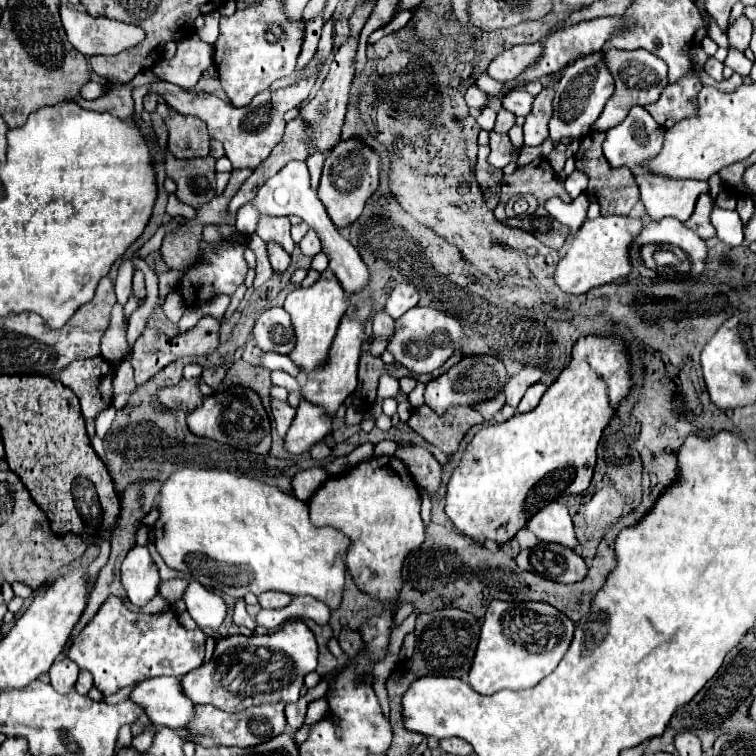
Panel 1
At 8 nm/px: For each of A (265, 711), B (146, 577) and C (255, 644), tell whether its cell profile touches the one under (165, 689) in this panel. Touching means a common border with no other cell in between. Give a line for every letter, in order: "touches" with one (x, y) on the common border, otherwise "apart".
A: touches (192, 719)
B: apart
C: touches (185, 693)

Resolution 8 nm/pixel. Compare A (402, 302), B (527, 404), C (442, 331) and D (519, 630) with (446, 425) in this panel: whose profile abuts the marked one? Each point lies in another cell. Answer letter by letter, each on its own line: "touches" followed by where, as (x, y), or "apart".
A: apart
B: apart
C: apart
D: apart

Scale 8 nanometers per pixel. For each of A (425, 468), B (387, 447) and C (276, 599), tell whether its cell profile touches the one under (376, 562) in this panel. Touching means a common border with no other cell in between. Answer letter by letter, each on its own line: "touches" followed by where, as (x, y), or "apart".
A: touches (406, 468)
B: touches (382, 455)
C: apart

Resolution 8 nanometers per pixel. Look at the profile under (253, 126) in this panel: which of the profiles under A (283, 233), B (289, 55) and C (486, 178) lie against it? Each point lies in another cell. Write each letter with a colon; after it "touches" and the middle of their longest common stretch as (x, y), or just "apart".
A: apart
B: touches (249, 102)
C: apart

